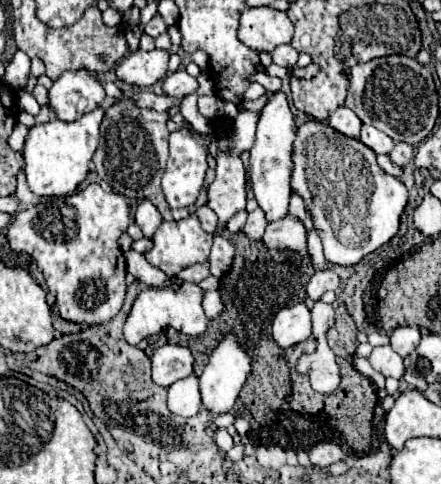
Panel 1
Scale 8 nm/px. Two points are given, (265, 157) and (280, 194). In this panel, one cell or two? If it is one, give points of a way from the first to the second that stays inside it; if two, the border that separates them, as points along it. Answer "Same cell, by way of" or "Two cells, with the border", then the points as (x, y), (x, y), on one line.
Same cell, by way of (274, 175)

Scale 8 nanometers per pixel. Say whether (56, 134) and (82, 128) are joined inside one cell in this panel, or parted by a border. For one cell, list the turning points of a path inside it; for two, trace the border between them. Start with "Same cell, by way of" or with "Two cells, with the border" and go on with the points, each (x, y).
Same cell, by way of (69, 132)

